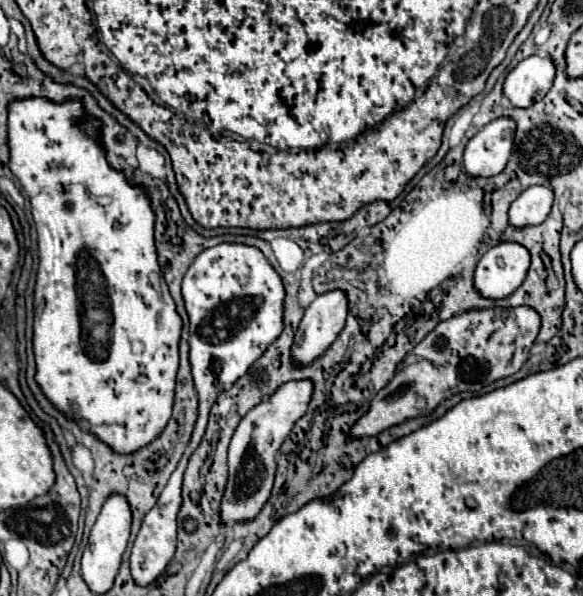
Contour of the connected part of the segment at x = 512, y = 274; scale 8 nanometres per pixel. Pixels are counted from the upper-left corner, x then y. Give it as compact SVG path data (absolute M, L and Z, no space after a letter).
M499 242L479 260L475 288L485 298L507 298L523 284L529 266L531 256L523 244Z

